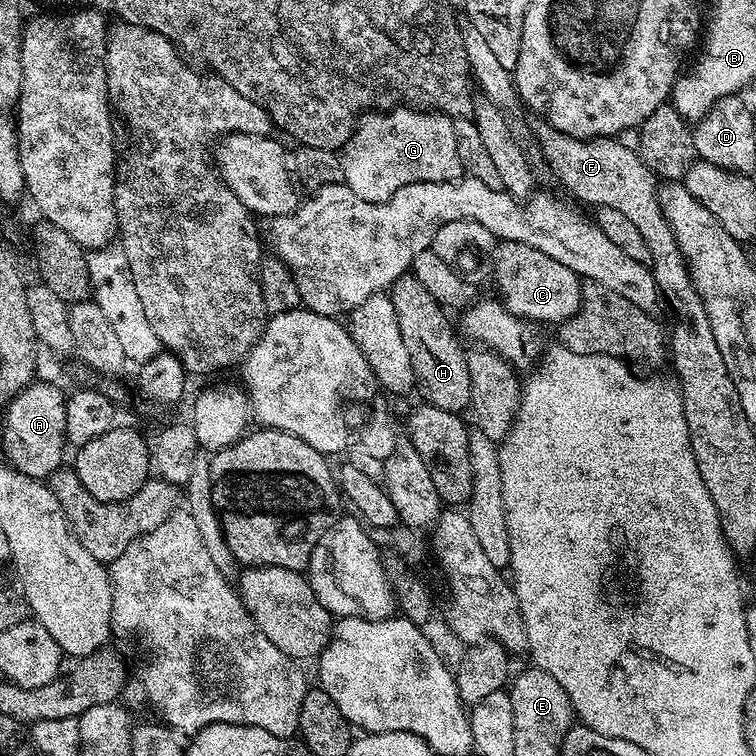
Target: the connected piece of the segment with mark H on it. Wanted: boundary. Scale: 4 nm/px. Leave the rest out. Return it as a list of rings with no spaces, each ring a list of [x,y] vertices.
[[[410,274],[397,278],[390,295],[394,302],[394,314],[398,314],[398,326],[402,329],[402,342],[406,342],[406,350],[410,353],[410,366],[414,370],[418,392],[420,388],[419,399],[438,406],[438,410],[463,413],[472,402],[470,370],[466,348],[460,345],[461,337],[453,321],[452,324],[448,321],[449,313],[438,301],[430,298],[426,286],[422,286],[422,282]]]

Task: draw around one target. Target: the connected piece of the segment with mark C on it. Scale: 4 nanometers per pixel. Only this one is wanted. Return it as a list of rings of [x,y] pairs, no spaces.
[[[502,240],[495,245],[490,259],[499,299],[510,314],[540,326],[559,326],[580,311],[581,277],[570,266],[554,262],[550,254],[542,254],[542,250],[526,246],[526,242]]]

